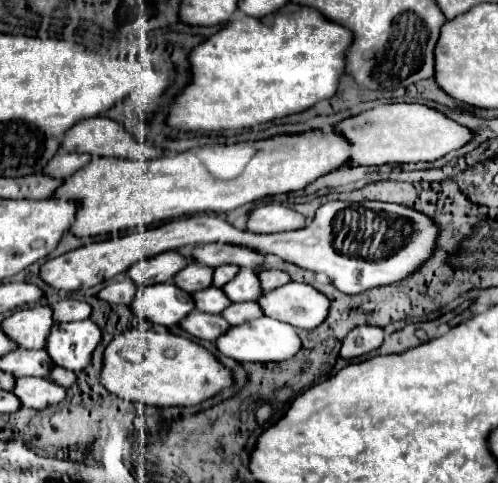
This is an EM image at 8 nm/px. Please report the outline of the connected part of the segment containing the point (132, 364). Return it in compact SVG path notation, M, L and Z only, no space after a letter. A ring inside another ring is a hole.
M126 330L112 338L104 350L100 384L118 398L146 406L194 406L232 384L232 374L200 344L154 330ZM174 354L174 356L164 356Z

